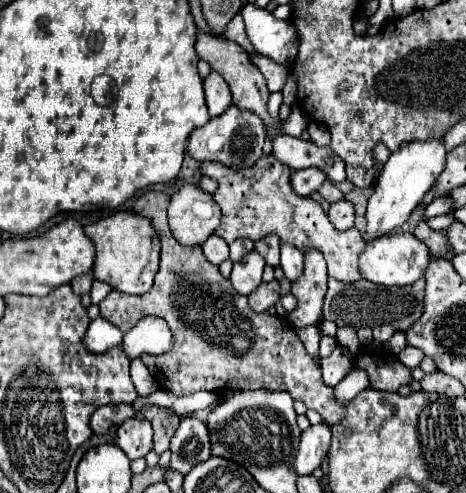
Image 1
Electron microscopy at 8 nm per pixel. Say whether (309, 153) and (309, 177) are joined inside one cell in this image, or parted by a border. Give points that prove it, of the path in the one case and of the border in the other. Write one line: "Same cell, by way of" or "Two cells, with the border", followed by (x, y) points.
Two cells, with the border (293, 171), (303, 170), (304, 168), (311, 167), (320, 168), (320, 170), (323, 170), (325, 172), (325, 175), (327, 176), (328, 180)

